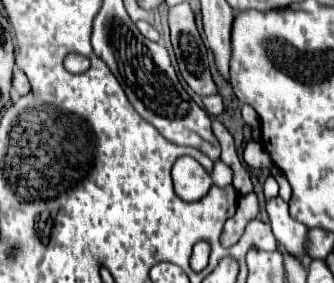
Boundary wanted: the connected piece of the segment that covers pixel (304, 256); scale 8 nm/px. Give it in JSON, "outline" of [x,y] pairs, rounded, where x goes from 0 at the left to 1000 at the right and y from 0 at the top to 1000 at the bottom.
{"outline":[[[838,696],[808,703],[796,717],[796,739],[802,739],[802,760],[808,760],[814,823],[832,845],[838,873],[862,901],[886,908],[898,929],[922,936],[934,922],[934,908],[922,894],[922,816],[928,809],[868,767],[862,717],[844,710]]]}

